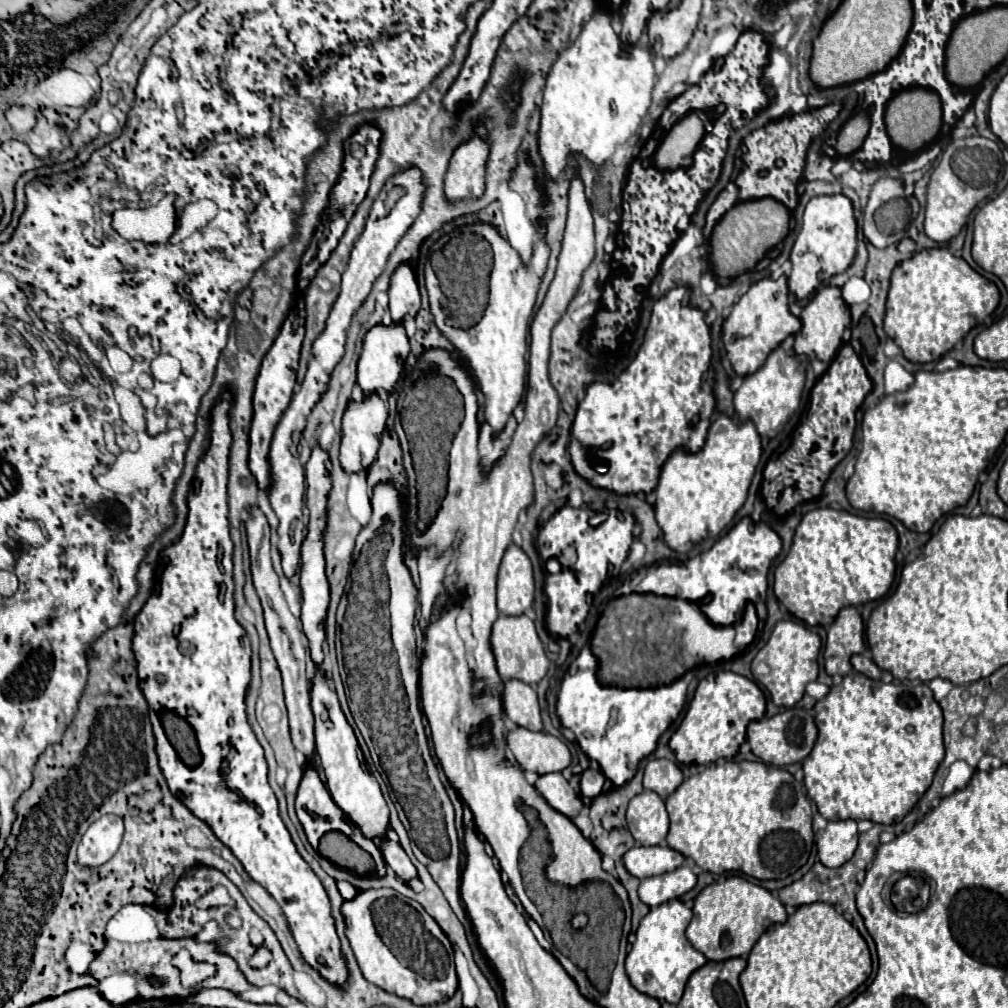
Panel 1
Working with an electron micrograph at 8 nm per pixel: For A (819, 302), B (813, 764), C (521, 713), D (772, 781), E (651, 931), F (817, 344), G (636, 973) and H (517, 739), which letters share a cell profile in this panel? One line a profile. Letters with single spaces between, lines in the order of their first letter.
A F
B
C
D
E G
H

